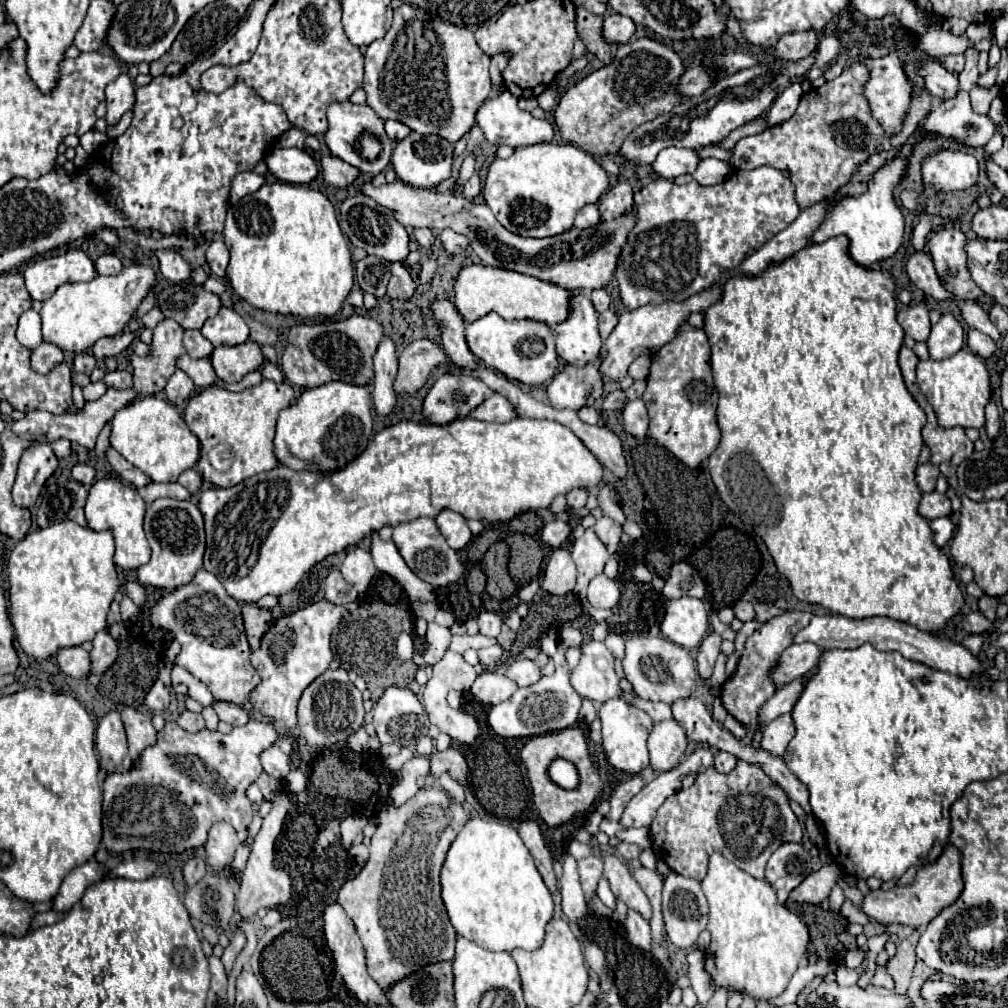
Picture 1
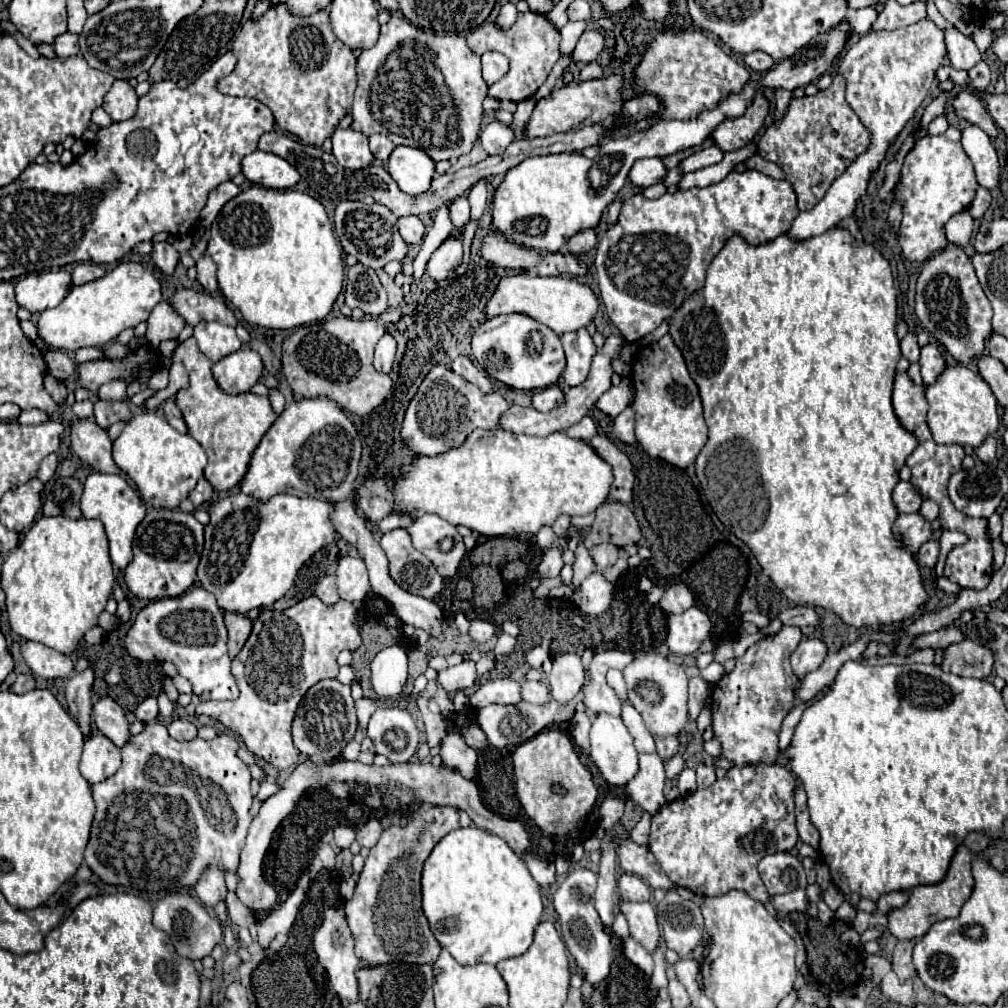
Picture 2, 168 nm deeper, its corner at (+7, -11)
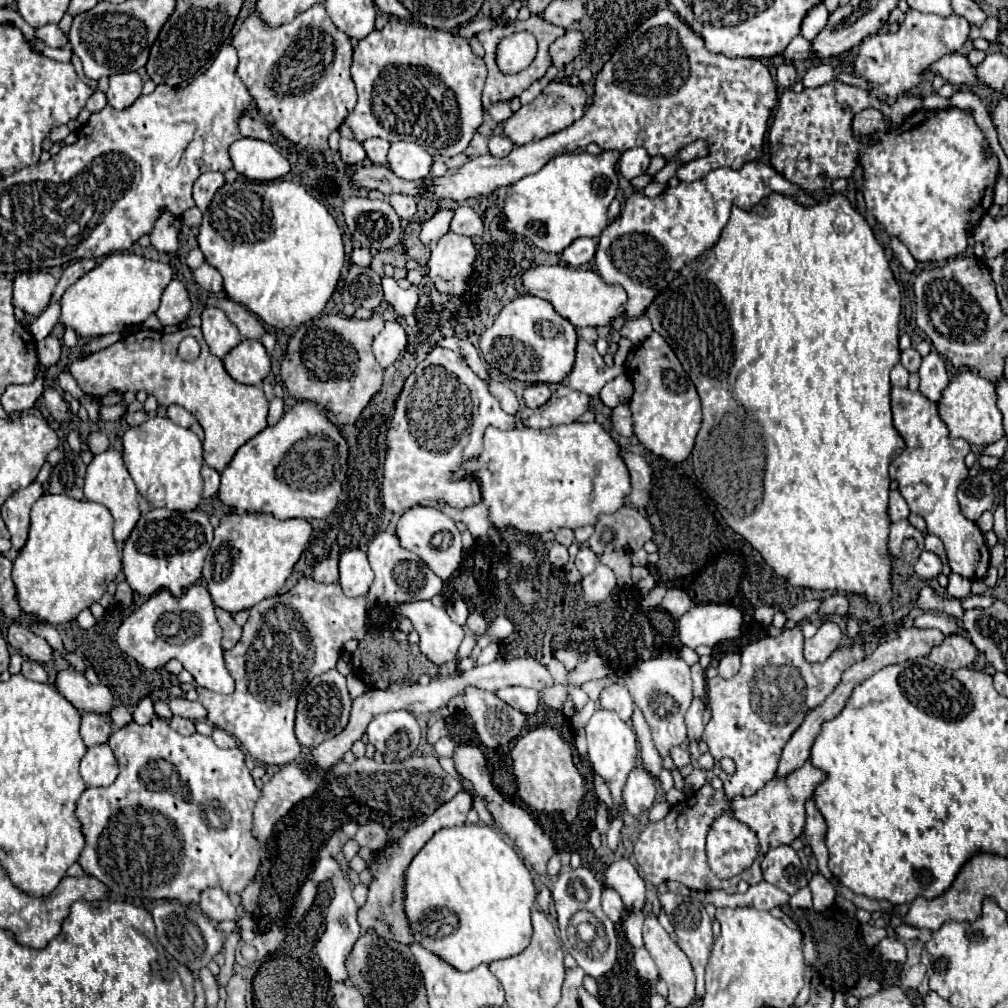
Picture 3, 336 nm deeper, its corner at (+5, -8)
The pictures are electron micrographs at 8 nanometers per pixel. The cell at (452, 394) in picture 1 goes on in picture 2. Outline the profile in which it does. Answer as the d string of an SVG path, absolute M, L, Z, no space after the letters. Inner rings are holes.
M437 363L409 401L401 423L401 437L415 457L437 457L461 447L475 429L497 429L499 419L507 409L509 403L499 393L483 393L447 365Z

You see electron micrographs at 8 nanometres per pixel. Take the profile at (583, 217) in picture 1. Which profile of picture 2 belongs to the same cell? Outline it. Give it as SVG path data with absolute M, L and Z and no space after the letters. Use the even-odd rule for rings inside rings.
M583 229L567 241L565 251L571 253L571 255L587 255L595 245L597 245L595 231L593 229Z

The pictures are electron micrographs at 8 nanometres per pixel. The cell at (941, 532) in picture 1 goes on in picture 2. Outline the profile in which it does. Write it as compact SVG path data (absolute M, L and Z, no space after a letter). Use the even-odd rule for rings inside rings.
M927 541L921 545L919 553L917 553L917 561L919 565L925 565L925 567L935 567L939 559L939 543L937 541Z

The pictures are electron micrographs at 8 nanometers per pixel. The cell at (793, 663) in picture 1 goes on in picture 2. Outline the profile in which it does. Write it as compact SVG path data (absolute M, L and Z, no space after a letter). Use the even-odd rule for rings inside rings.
M803 639L797 649L791 655L791 665L793 665L793 673L803 679L807 673L815 671L823 659L827 655L827 645L823 639Z

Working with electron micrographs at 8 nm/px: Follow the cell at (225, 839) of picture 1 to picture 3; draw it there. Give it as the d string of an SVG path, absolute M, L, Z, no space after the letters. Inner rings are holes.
M207 888L201 892L201 900L199 900L199 908L213 920L213 922L221 922L221 920L235 920L237 918L237 910L229 900L229 894L223 892L223 888Z

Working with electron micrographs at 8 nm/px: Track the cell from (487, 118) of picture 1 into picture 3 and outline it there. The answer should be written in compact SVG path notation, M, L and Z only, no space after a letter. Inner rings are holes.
M491 136L489 152L493 156L507 156L513 150L513 142L507 136Z

